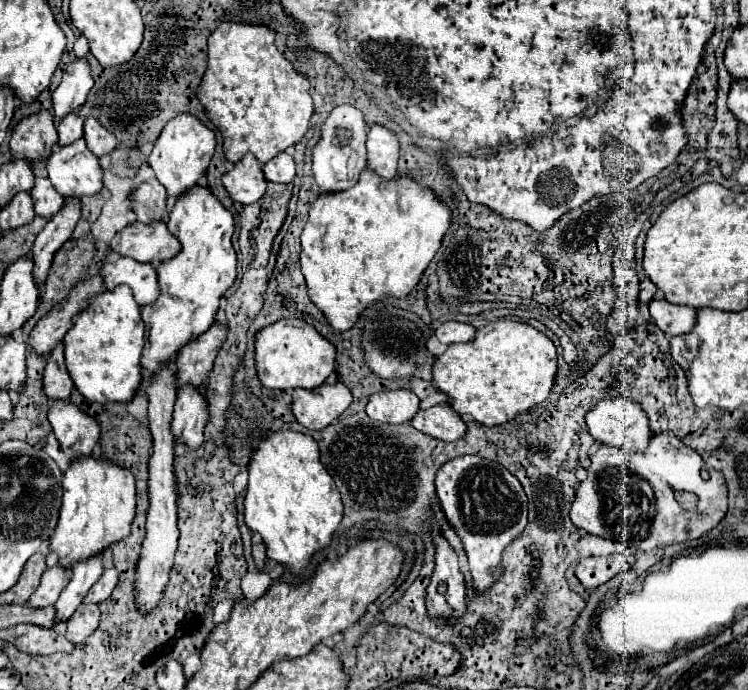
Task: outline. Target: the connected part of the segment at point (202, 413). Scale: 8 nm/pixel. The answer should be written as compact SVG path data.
M182 390L178 394L170 432L176 440L186 444L190 450L198 450L204 442L204 426L208 422L208 400L200 390Z

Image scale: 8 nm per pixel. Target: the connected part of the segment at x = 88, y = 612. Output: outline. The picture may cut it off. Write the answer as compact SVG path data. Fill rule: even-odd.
M80 604L78 610L68 620L66 638L72 644L80 644L98 628L98 622L100 622L98 606L96 604Z

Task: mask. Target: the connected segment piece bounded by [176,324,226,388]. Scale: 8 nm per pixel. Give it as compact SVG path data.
M220 324L210 326L206 334L184 346L176 358L176 388L190 384L192 388L200 388L200 384L208 378L214 358L226 338L226 328Z

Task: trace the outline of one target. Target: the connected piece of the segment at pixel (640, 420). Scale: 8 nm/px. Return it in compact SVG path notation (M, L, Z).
M616 396L616 398L600 400L586 414L586 424L588 424L588 432L592 434L594 440L598 440L602 444L608 444L608 446L634 450L634 452L644 452L650 438L652 438L652 430L648 426L646 414L642 412L640 404L634 402L630 396Z

